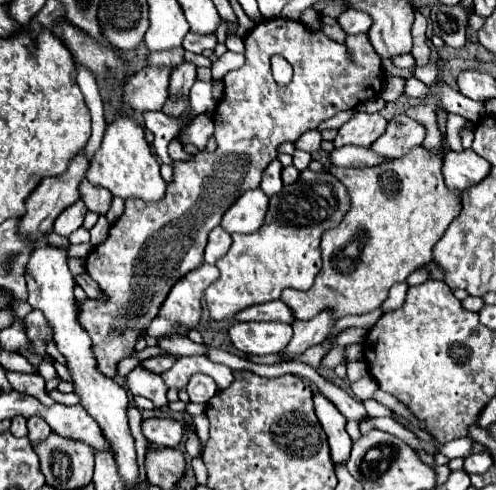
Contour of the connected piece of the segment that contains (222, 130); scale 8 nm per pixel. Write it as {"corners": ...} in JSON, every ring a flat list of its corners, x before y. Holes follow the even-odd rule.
{"corners":[[276,17,258,23,252,33,246,35,244,45,246,63,224,75,224,97,214,111,216,151,212,155,194,155,194,159,186,163,174,163,174,181,166,187,166,197,162,201,150,205,148,201,138,201,138,197,126,199,126,209,118,223,112,225,108,239,94,247,86,257,88,275,98,283,106,299,86,297,84,301,78,301,78,321,82,321,82,327,90,333,94,357,98,357,98,369,102,369,106,377,118,375,118,363,132,355,136,341,146,335,150,321,158,315,162,301,168,297,176,281,204,263,208,233,220,225,226,209,244,191,260,185,264,169,278,155,278,145,284,141,294,143,306,131,316,129,320,121,330,119,340,111,356,109,362,101,380,95,384,85,382,59,370,45,368,33,348,35,344,43,338,43,322,31,308,31,300,21],[274,53,280,53,294,69,294,77,286,87,272,79,270,57]]}

